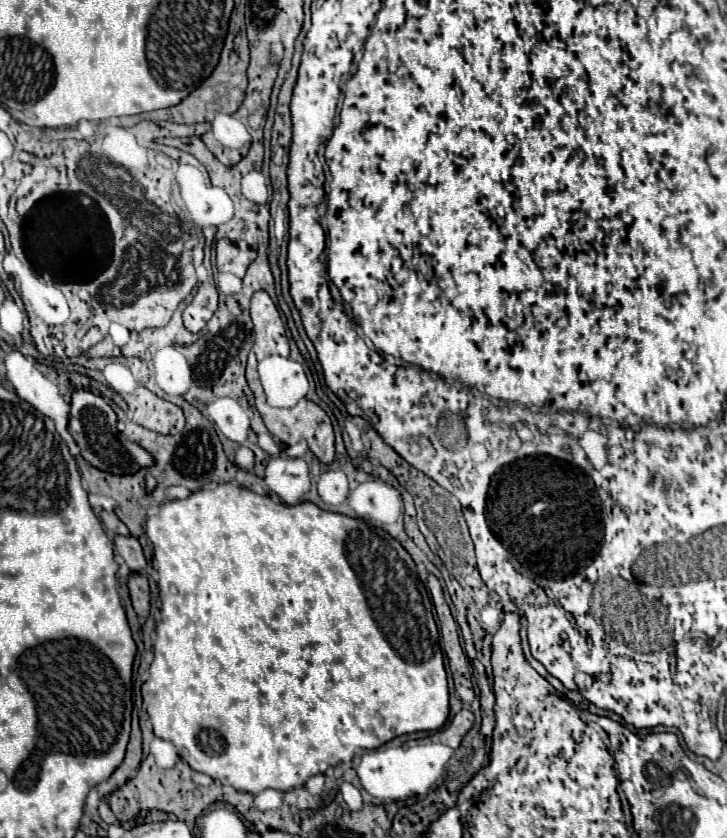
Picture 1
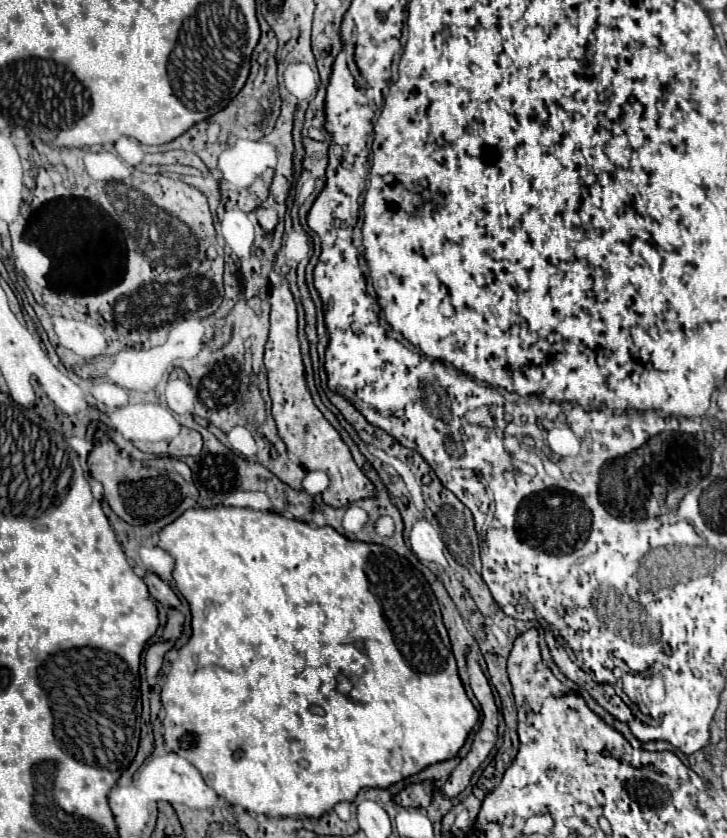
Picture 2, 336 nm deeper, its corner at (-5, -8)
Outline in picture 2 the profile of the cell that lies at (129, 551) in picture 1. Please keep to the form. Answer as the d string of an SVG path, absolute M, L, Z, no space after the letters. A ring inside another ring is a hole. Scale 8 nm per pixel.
M170 611L168 613L168 625L164 627L164 639L176 641L184 631L184 615L180 611Z

